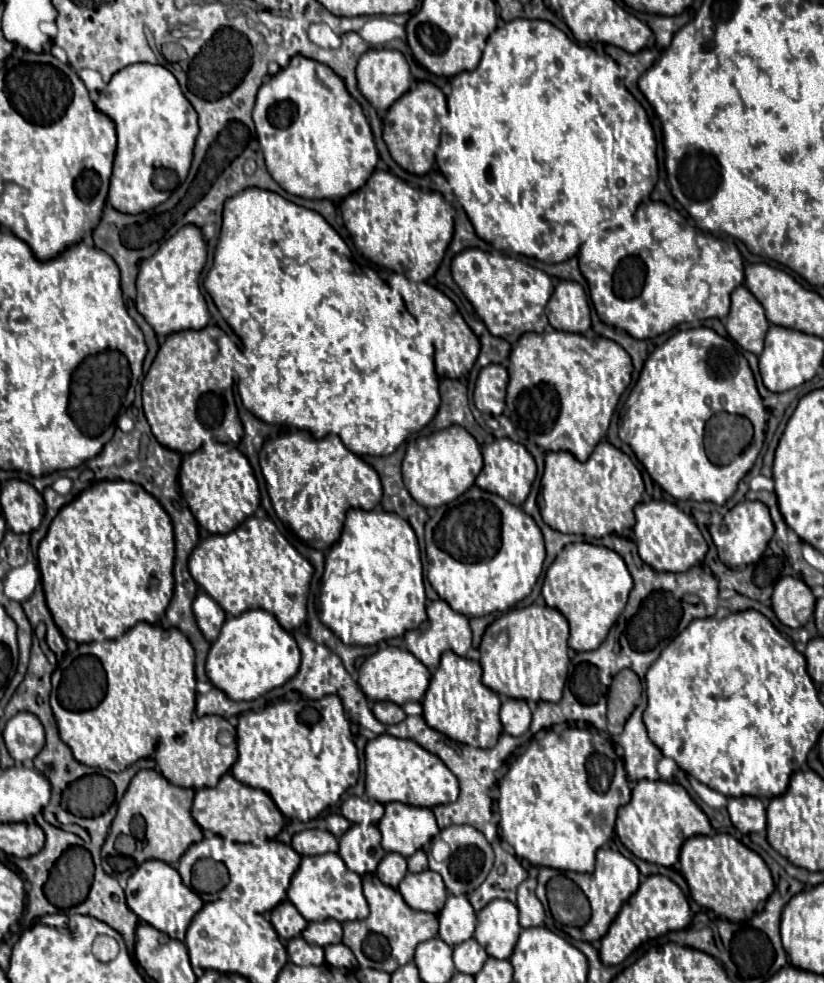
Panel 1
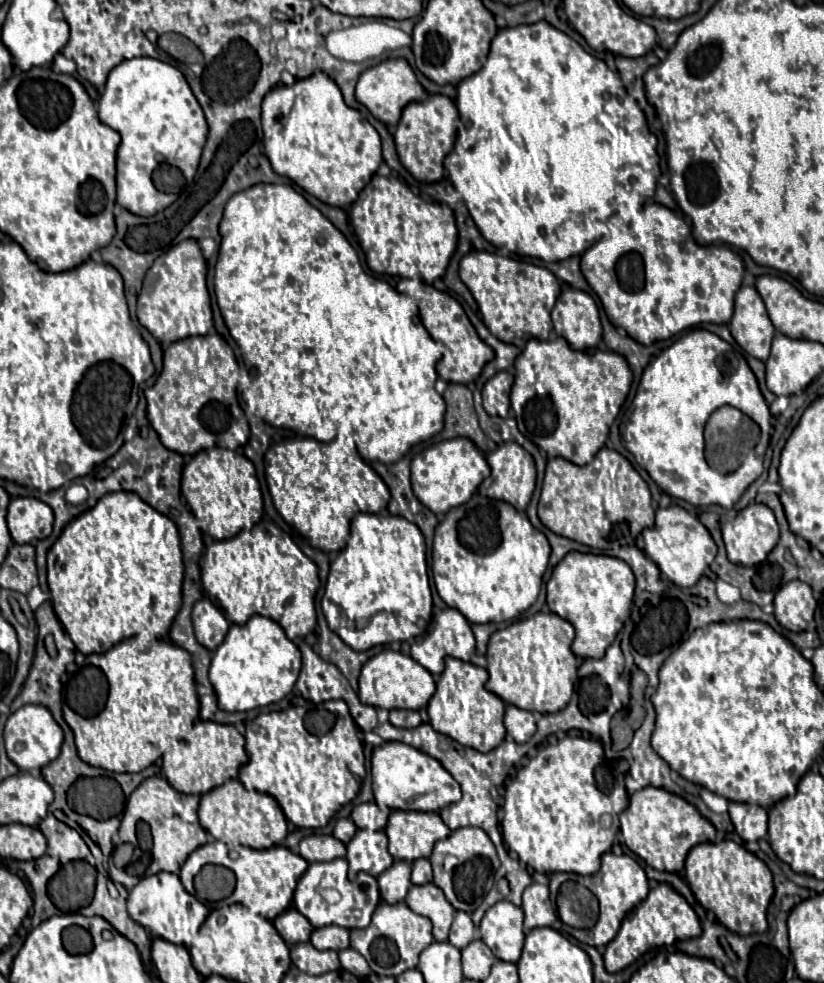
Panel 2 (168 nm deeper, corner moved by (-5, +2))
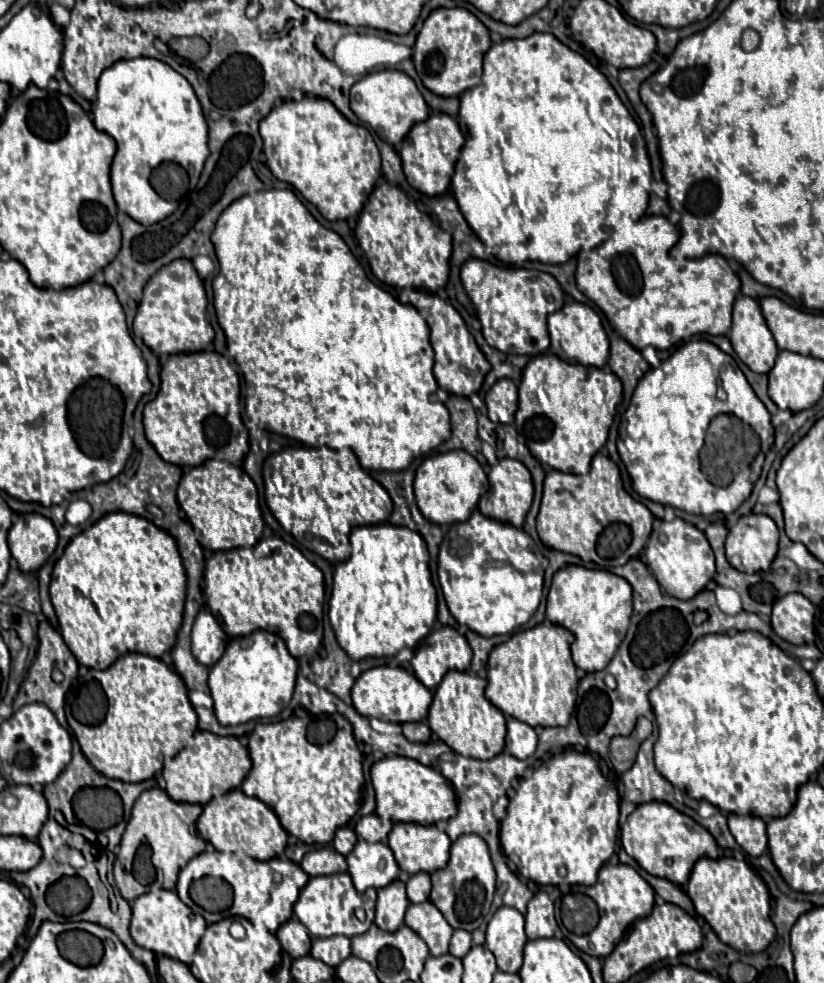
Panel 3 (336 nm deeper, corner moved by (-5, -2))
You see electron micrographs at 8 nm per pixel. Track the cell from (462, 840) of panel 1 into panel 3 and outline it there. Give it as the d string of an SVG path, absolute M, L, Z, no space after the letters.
M464 834L450 848L450 860L446 868L432 874L432 894L430 900L444 914L452 928L476 930L488 916L492 896L494 896L494 864L488 852L488 844L478 834Z

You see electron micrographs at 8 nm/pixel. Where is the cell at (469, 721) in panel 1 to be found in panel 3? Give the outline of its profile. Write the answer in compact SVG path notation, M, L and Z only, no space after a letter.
M450 670L438 684L428 712L428 726L442 742L446 742L454 752L478 760L490 760L500 754L504 750L506 738L506 718L484 696L484 688L484 678L460 670Z

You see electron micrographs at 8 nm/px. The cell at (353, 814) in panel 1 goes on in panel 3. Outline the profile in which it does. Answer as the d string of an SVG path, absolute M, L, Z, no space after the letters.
M368 814L356 822L356 834L368 842L386 842L392 827L392 821L385 825L376 814Z

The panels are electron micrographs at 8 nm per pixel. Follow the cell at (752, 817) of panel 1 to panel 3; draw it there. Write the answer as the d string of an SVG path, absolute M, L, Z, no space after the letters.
M730 814L728 828L746 854L760 856L762 852L766 852L768 836L766 836L766 822L762 818Z

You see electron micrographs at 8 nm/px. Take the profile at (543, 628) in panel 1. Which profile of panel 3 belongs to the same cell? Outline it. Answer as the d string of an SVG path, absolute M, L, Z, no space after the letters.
M538 624L530 630L522 630L510 636L510 640L498 644L488 658L488 686L486 686L486 698L498 706L504 714L514 716L520 722L526 722L530 726L566 726L574 704L576 704L576 664L572 662L570 646L574 642L574 636L564 626L552 624Z

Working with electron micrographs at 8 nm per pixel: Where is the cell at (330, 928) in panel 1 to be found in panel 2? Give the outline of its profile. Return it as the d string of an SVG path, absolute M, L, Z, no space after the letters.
M326 926L326 928L316 928L312 932L310 942L318 950L344 950L350 946L350 932L340 928L340 926Z

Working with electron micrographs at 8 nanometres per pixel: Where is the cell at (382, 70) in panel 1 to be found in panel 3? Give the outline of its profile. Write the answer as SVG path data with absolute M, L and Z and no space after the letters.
M382 70L382 72L366 74L360 82L356 82L356 86L352 86L350 106L362 122L370 124L384 142L396 148L400 148L404 134L408 134L408 130L416 122L422 122L430 114L430 108L424 102L420 90L416 88L414 80L398 70Z

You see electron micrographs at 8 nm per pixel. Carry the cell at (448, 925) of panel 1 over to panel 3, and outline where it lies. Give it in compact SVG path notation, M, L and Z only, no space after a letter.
M454 930L450 940L450 954L456 958L462 958L472 948L472 936L466 930Z

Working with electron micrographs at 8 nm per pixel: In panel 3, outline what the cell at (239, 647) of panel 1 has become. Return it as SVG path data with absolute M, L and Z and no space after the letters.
M256 630L246 638L232 638L224 656L210 668L208 676L218 722L222 726L236 726L252 718L276 716L290 702L296 676L298 660L288 652L280 636Z

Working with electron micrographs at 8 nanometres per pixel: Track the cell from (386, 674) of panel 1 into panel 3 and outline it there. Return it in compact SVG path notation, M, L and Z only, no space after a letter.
M376 666L360 674L356 686L352 688L352 704L366 718L380 718L386 722L420 722L428 714L432 702L432 692L408 670L400 666Z

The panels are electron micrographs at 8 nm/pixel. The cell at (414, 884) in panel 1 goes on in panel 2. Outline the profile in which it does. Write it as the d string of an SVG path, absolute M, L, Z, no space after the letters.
M434 884L412 886L404 900L408 908L432 922L432 936L436 942L448 942L448 930L454 918L454 908Z

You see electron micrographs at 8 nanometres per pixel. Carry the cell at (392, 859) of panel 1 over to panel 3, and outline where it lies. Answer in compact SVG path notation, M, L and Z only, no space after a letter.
M394 880L388 886L378 890L378 902L376 902L376 924L382 930L394 932L404 924L404 912L408 908L410 900L406 896L406 886L402 880Z

